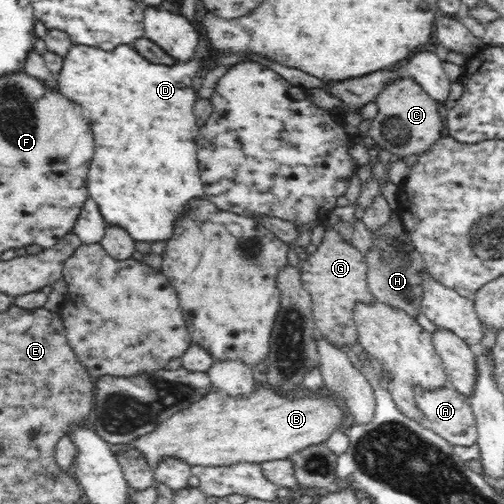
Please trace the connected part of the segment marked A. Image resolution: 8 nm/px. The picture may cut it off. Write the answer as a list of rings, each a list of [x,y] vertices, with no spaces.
[[[414,386],[414,401],[425,418],[425,426],[440,434],[453,446],[472,446],[477,442],[477,424],[469,397],[446,387],[423,390]]]

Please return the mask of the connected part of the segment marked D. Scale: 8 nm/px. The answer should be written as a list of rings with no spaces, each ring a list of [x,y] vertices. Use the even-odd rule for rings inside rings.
[[[120,44],[110,52],[95,46],[72,45],[56,76],[58,90],[90,114],[90,128],[96,140],[96,158],[92,160],[88,186],[84,193],[98,205],[106,224],[124,228],[135,242],[167,241],[172,238],[176,220],[195,200],[204,199],[197,159],[199,126],[192,107],[198,96],[192,79],[199,63],[192,58],[175,65],[155,64],[144,59],[133,44]]]

